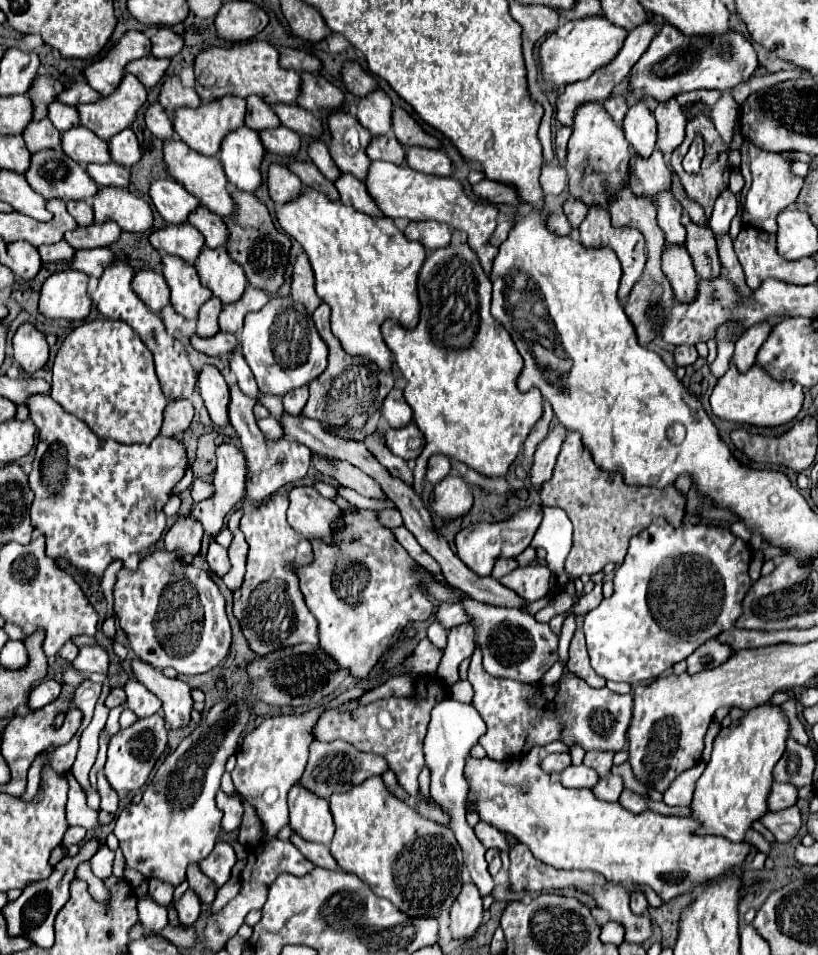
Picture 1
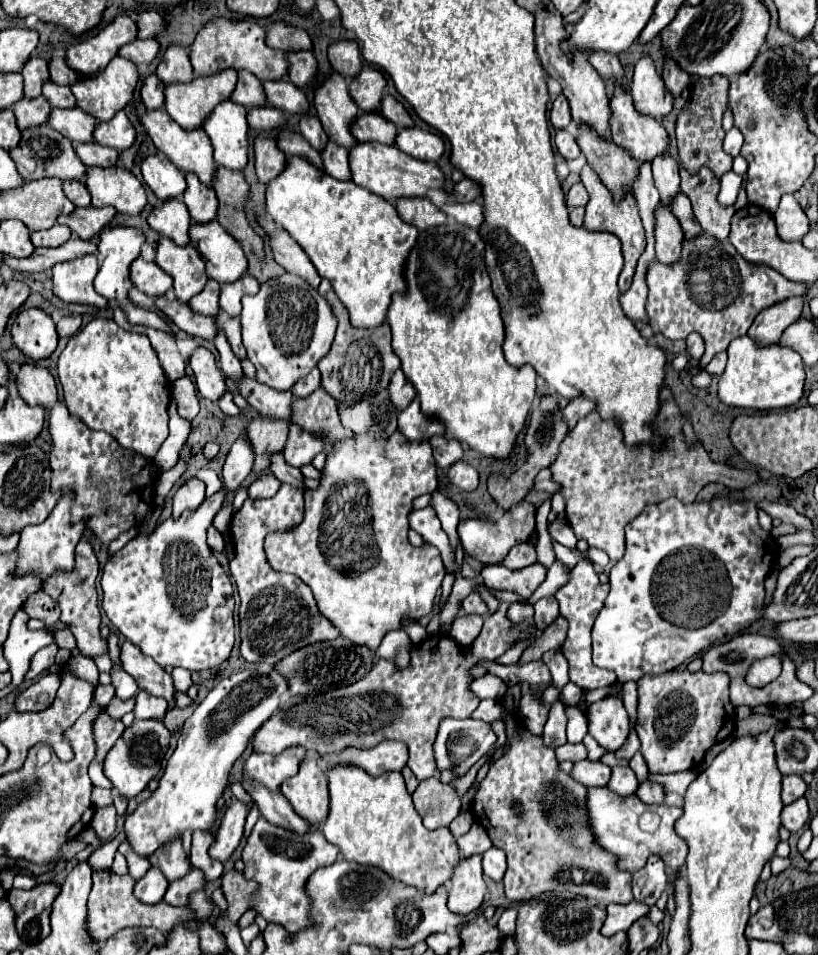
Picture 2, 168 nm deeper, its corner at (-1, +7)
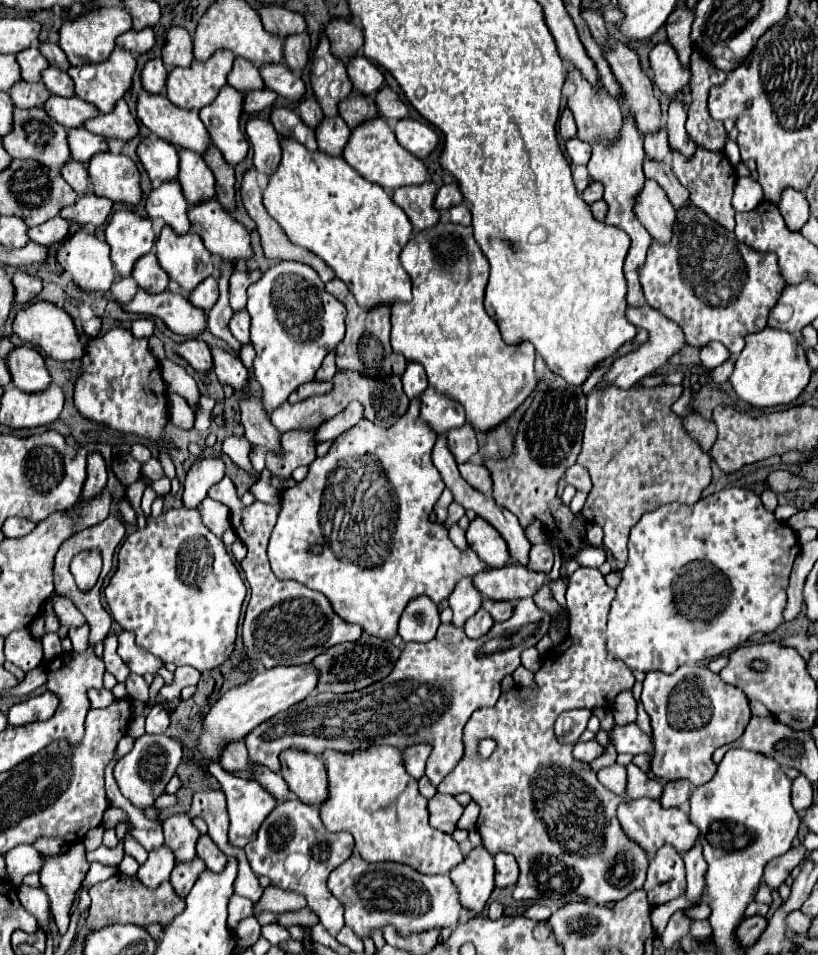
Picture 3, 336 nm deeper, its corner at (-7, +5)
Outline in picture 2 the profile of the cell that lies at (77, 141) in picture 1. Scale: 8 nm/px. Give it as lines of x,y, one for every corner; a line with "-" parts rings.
53,107
49,125
59,133
63,133
69,141
85,143
85,141
93,141
93,129
97,121
89,113
83,113
83,109
79,107
73,107
73,109

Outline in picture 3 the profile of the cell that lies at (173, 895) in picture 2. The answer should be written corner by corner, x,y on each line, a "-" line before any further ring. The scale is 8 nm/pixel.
193,859
193,863
177,863
173,873
171,873
171,885
177,891
177,895
181,899
187,897
187,893
191,891
191,887
195,885
197,877
205,871
205,863
201,859

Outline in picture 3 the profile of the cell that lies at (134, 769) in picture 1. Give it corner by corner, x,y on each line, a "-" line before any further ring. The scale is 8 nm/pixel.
149,733
137,737
133,743
133,749
125,757
121,757
113,769
121,793
139,809
151,807
153,801
165,791
165,785
169,783
169,779
175,775
175,769
181,757
183,757
183,751
181,751
181,741
177,737
149,735

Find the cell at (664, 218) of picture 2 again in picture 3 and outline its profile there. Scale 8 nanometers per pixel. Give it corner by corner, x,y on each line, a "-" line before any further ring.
653,179
645,181
641,197
637,197
635,213
655,241
663,245
671,241
677,211
669,203
665,191
657,183
653,183

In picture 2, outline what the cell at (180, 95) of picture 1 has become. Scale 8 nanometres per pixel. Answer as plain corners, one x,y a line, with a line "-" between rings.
169,45
169,49
165,51
155,73
165,85
179,83
179,81
187,83
187,81
191,81
191,77
195,77
193,67
189,63
189,55
181,45

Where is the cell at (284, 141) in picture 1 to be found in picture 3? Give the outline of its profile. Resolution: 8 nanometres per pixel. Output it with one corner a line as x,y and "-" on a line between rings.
263,89
263,91
251,91
245,95
245,113
249,115
259,115
267,109
271,109
275,105
277,95
273,95
273,91

